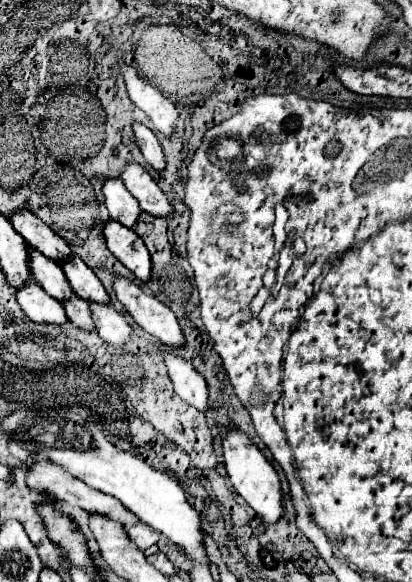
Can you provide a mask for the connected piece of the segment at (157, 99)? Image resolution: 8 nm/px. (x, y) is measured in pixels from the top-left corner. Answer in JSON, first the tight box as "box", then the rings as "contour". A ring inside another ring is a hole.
{"box":[120,63,178,137],"contour":[[[126,63],[120,65],[120,73],[124,77],[128,97],[134,101],[134,105],[138,105],[152,119],[158,131],[170,137],[174,131],[174,123],[178,119],[176,107],[158,89],[154,89],[150,83],[138,77],[132,65],[126,65]]]}

